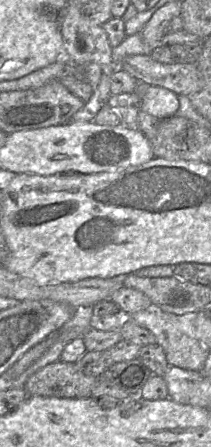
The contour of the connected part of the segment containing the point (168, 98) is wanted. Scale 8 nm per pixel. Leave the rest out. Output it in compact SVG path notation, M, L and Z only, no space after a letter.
M149 85L140 98L140 110L159 119L176 115L179 106L179 95L160 86Z

